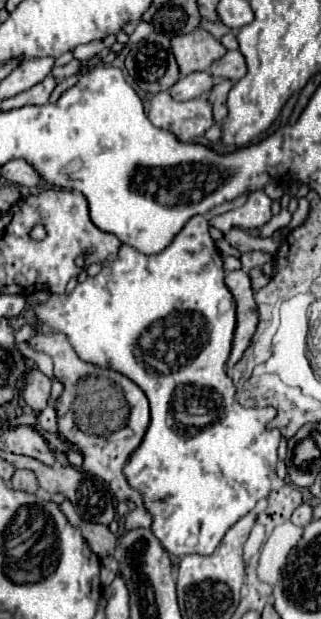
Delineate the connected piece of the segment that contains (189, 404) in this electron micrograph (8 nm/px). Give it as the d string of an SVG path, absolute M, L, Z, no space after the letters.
M193 216L183 230L171 240L171 244L161 250L159 254L151 254L145 256L141 252L137 252L131 246L121 246L117 258L113 262L109 262L107 266L103 266L103 270L93 276L87 278L85 282L77 284L77 288L71 294L49 294L47 302L35 302L31 306L31 310L35 312L37 324L39 326L49 326L55 332L61 332L63 336L67 336L67 340L71 342L71 346L75 348L75 352L79 354L81 360L97 364L101 368L113 368L121 374L125 374L127 378L131 378L147 396L149 406L151 406L151 422L149 428L141 440L141 444L133 450L133 454L129 456L123 474L127 478L127 482L141 492L143 496L143 506L145 510L151 514L153 524L151 524L151 532L157 536L157 540L161 542L161 546L175 556L185 556L185 554L211 554L221 538L225 536L225 532L247 512L251 512L255 508L255 504L261 498L267 498L271 492L271 480L275 476L275 466L277 466L277 446L281 440L281 432L277 428L267 430L267 424L277 416L275 408L243 408L237 400L235 400L235 386L231 382L231 378L227 376L227 358L231 352L231 340L233 340L233 330L235 330L235 302L233 296L229 292L229 288L223 282L225 274L223 274L223 262L221 262L221 254L217 252L211 236L209 236L209 224L203 216Z

